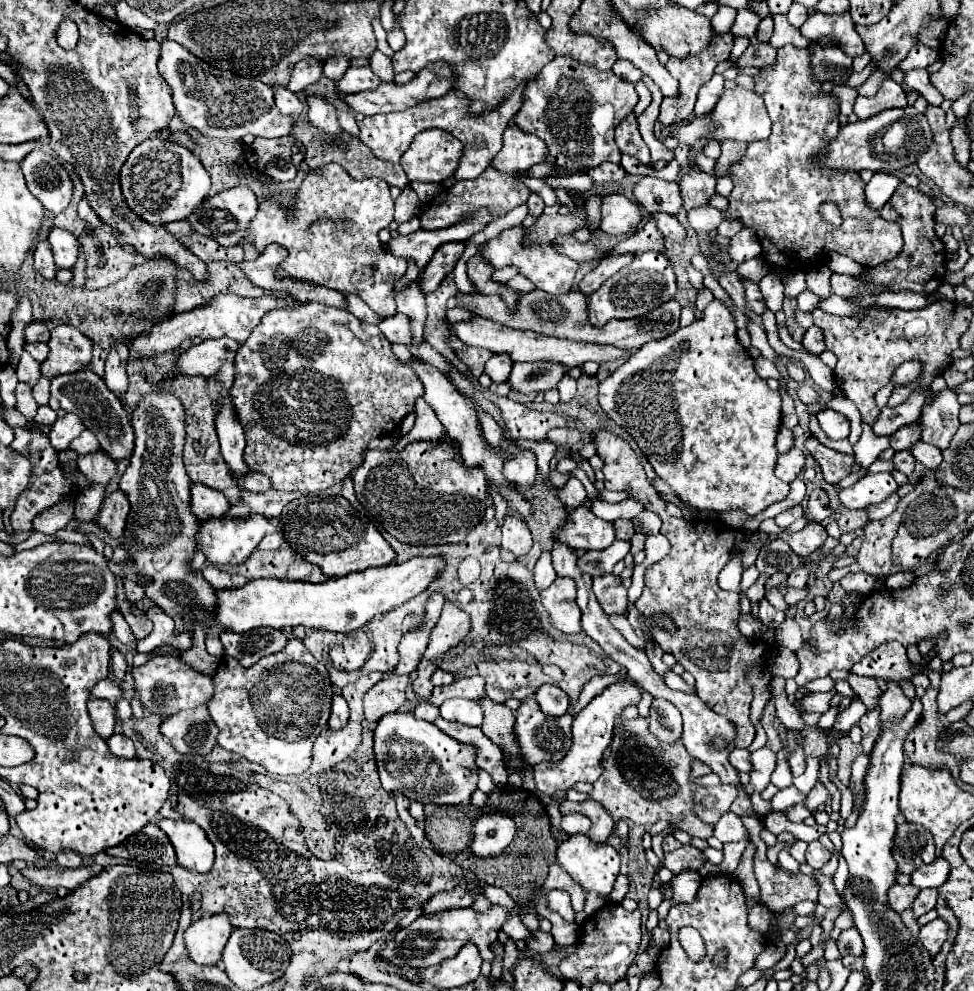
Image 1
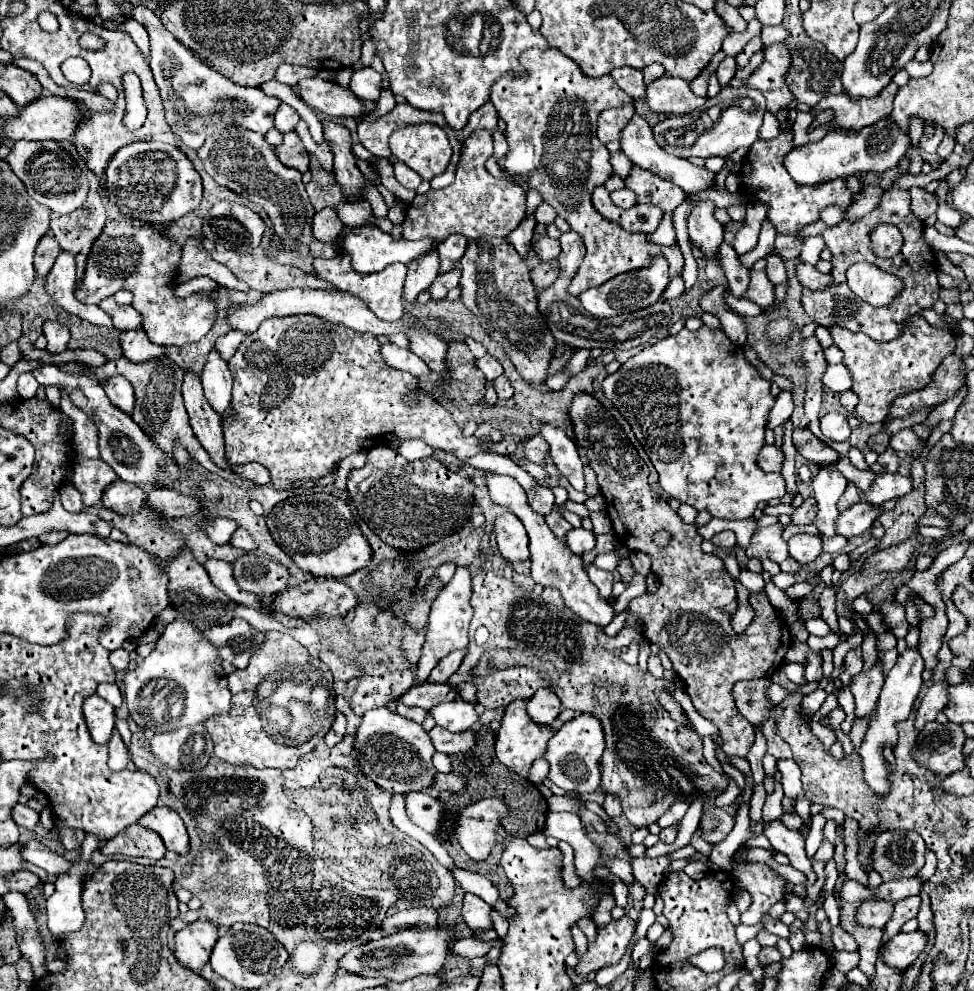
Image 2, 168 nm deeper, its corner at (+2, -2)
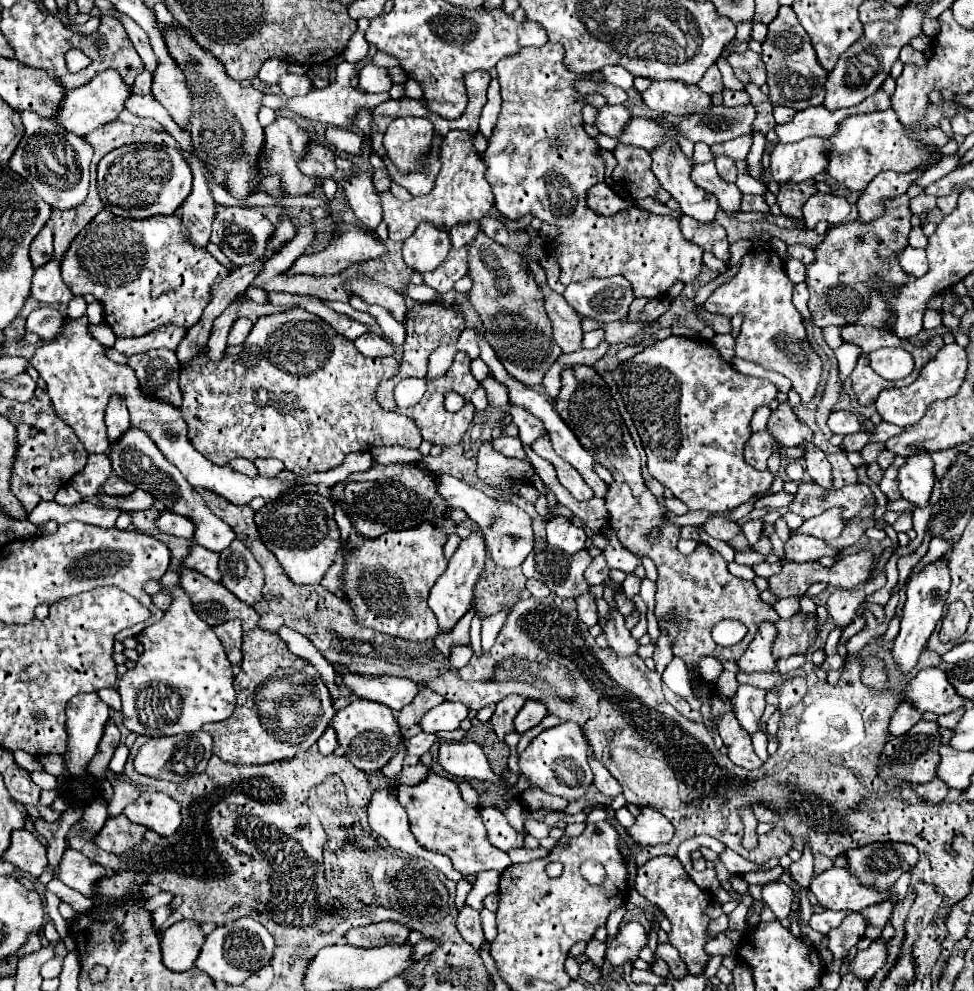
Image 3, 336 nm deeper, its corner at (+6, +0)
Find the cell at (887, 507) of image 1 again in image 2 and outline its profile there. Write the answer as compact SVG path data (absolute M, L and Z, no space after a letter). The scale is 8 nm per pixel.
M858 502L858 504L850 506L848 510L840 512L840 516L836 518L836 524L834 524L836 534L844 536L846 540L850 540L854 536L860 536L860 534L864 534L872 526L872 522L880 514L882 514L882 510L874 508L872 504Z

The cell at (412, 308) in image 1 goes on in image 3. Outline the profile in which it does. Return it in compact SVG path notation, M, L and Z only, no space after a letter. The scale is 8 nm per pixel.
M422 222L408 242L404 242L402 256L408 268L424 274L436 270L436 266L440 266L440 262L448 256L450 248L448 232L436 230L432 224Z

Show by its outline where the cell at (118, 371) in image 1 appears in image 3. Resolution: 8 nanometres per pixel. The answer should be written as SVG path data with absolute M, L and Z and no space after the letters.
M120 396L110 398L110 402L106 406L106 426L108 426L110 442L116 442L130 428L128 406L124 406L124 398L120 398Z

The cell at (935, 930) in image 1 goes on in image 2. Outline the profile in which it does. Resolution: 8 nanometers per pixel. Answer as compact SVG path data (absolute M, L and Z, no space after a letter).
M918 930L910 932L910 934L898 932L892 940L882 944L878 954L882 956L884 964L902 972L918 958L918 954L924 950L924 946L926 946L926 936L922 932L918 932Z

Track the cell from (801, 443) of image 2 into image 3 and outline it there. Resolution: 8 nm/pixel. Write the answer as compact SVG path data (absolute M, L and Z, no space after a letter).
M784 402L778 406L776 412L772 412L770 422L768 422L768 430L772 432L772 436L788 448L794 446L802 446L804 442L812 442L814 434L812 430L798 420L798 416L794 414L794 410Z

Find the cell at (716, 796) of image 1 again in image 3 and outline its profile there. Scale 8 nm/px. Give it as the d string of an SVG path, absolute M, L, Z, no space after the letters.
M742 684L732 698L732 710L734 710L736 718L738 718L740 726L750 734L760 732L762 712L766 706L764 694L766 694L766 690Z

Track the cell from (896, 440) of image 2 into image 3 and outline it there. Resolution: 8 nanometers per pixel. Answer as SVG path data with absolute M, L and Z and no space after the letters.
M880 422L876 428L874 428L874 432L872 432L872 442L876 442L876 440L880 440L880 442L886 442L888 438L894 438L896 434L902 434L904 432L904 428L900 428L900 426L894 426L894 424L888 424L888 422Z

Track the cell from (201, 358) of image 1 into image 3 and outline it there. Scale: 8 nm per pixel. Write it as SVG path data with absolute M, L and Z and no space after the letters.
M238 318L234 324L232 324L232 330L228 334L228 346L234 346L234 344L242 344L248 336L252 328L252 322L248 318Z

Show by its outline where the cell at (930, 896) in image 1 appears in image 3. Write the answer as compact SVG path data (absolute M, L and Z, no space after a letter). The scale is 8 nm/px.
M880 902L874 906L868 906L864 910L860 910L864 916L868 916L868 928L866 928L866 936L870 940L878 940L882 936L884 924L892 918L894 912L894 904L892 902Z

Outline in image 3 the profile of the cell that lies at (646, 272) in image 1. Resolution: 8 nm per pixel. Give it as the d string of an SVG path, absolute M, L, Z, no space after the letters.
M624 276L588 278L570 284L562 296L580 316L590 316L598 322L622 320L636 300L632 284Z

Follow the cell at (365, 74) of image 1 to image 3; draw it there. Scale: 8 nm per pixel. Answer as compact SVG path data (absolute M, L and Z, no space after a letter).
M366 64L360 74L358 74L358 86L364 90L364 92L370 92L370 94L376 94L376 92L388 92L392 88L392 80L388 76L388 72L384 68L378 68L378 66L372 66L372 64Z

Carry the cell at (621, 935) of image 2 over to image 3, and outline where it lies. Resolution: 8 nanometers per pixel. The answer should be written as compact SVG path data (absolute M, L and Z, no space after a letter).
M628 922L620 926L614 938L606 940L606 954L604 960L612 966L622 966L626 960L636 960L640 948L648 942L646 930L638 922Z

